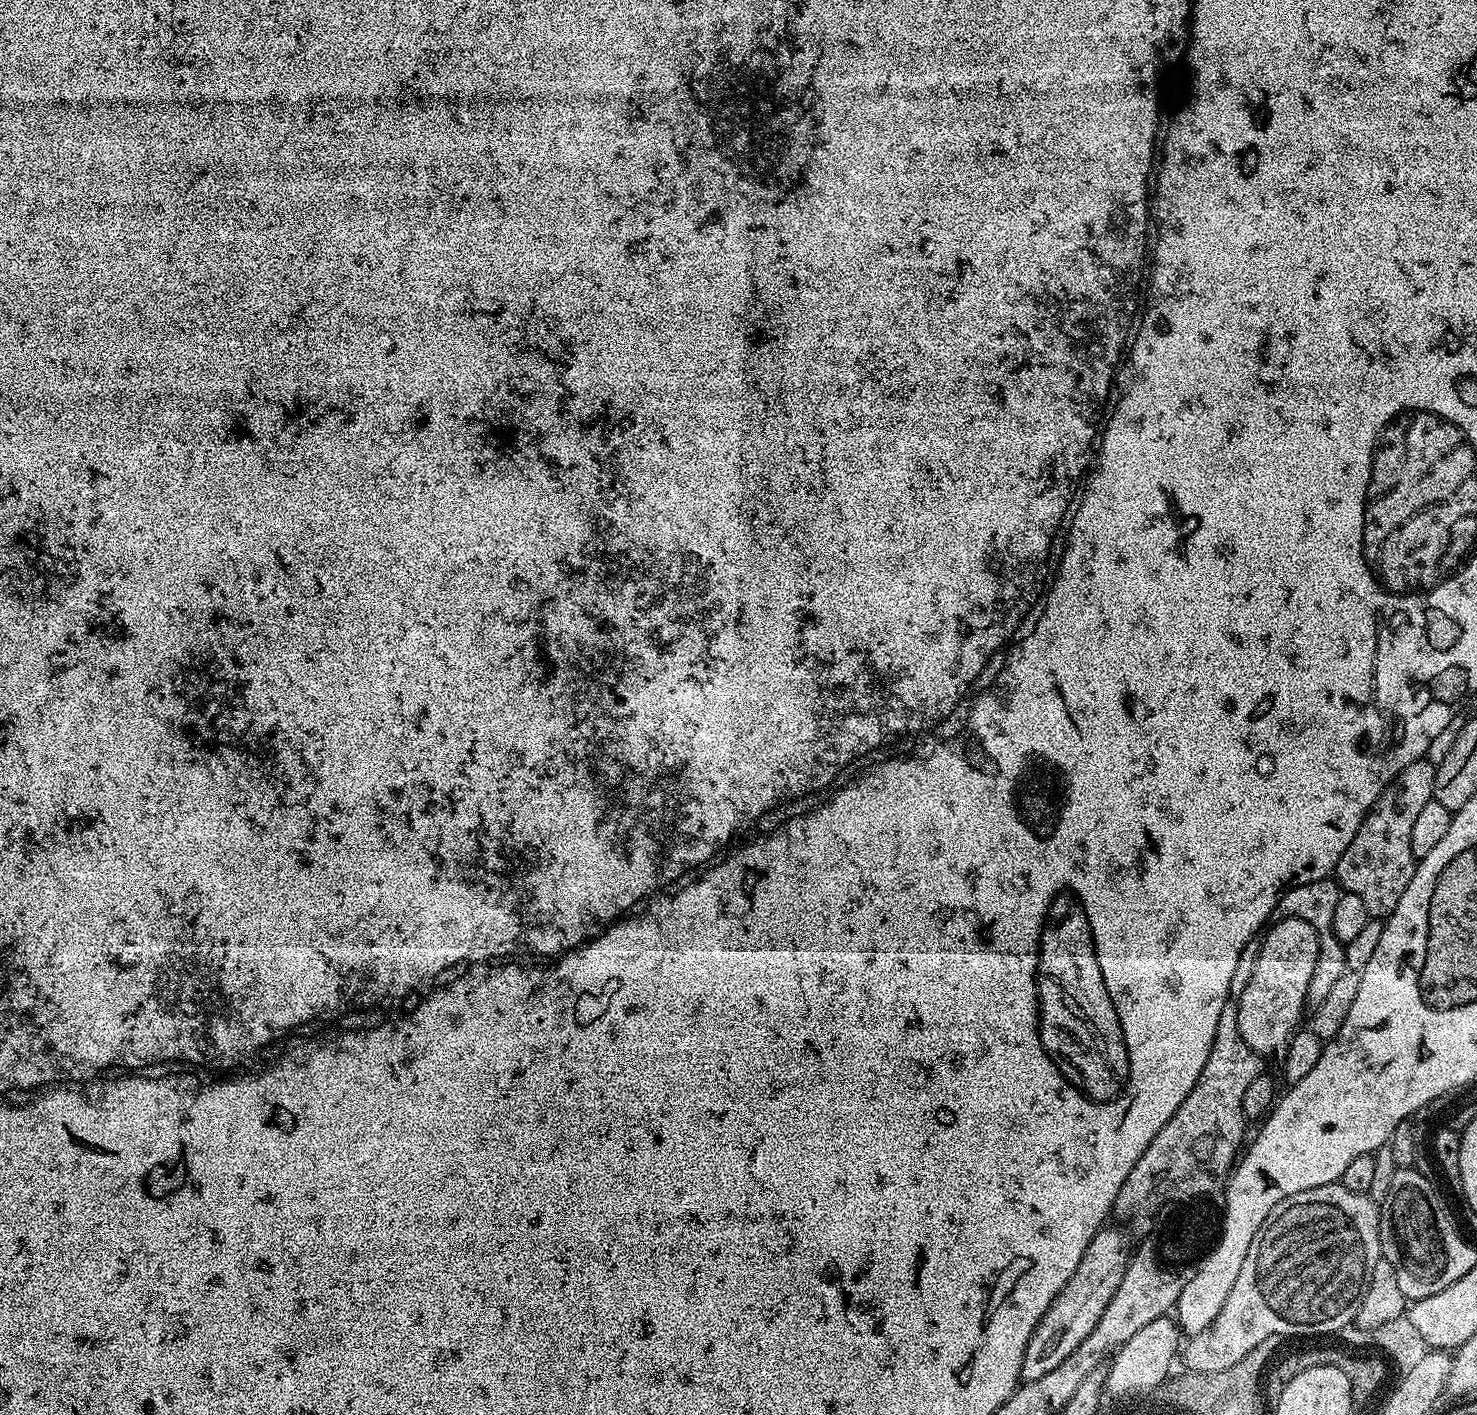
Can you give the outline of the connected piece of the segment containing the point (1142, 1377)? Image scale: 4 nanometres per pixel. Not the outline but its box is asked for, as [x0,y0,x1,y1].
[1106,1315,1182,1396]

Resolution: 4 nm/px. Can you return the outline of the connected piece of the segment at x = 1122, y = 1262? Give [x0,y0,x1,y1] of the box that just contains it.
[1021,1226,1129,1381]

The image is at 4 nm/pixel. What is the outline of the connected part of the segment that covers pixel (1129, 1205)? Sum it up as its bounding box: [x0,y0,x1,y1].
[1115,999,1265,1220]

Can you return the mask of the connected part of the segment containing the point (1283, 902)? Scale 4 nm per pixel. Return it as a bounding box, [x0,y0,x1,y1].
[1272,878,1348,1006]

